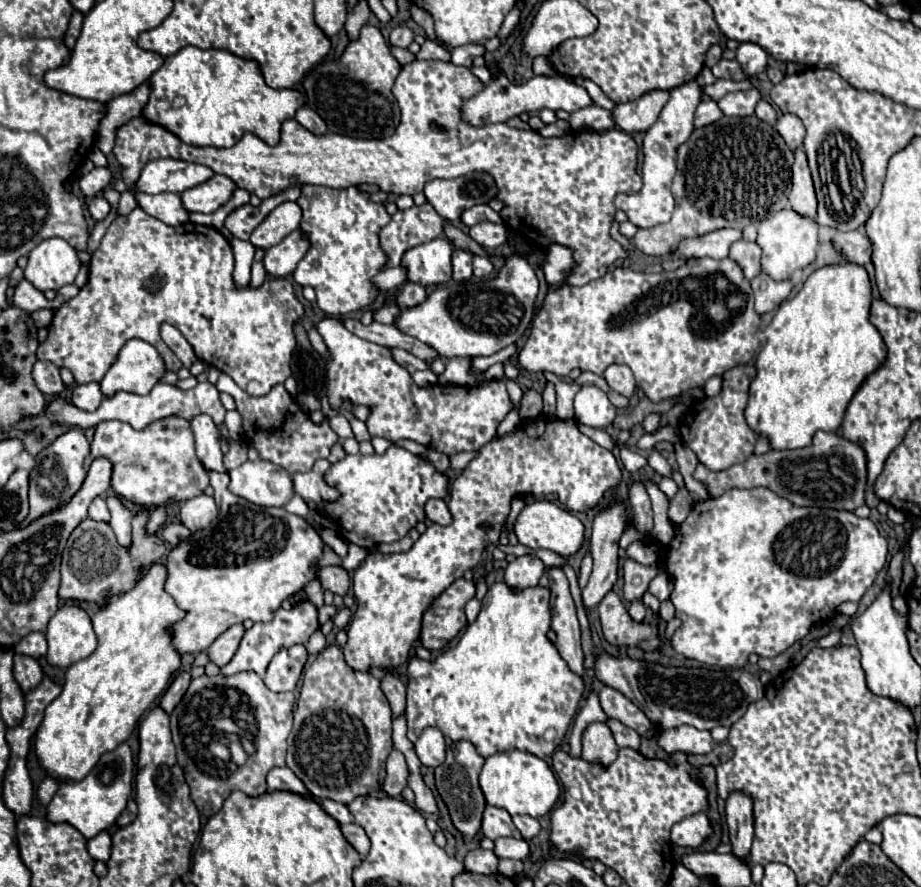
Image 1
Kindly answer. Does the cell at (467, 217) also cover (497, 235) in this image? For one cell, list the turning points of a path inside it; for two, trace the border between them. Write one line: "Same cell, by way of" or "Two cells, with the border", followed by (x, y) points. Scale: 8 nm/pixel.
Two cells, with the border (470, 228), (473, 225), (480, 223), (481, 221), (502, 222)

